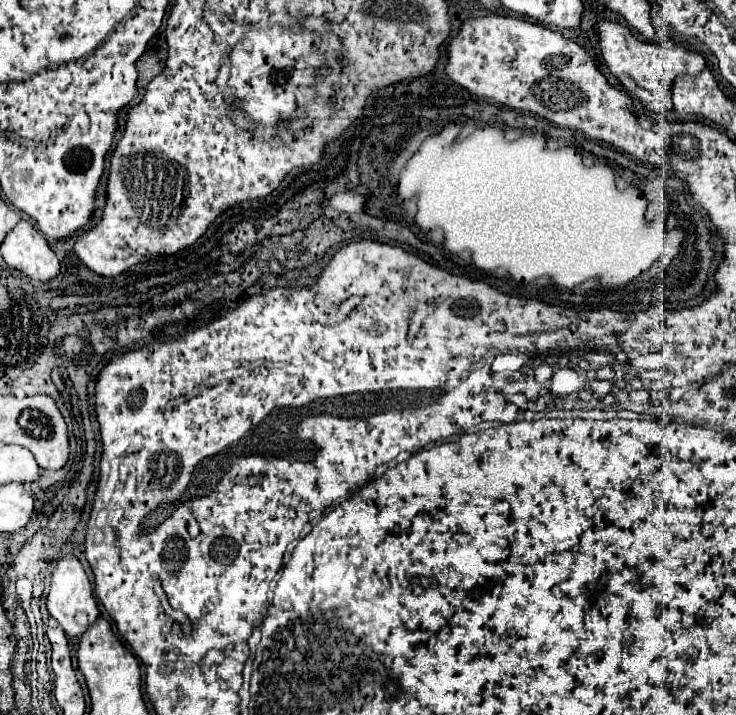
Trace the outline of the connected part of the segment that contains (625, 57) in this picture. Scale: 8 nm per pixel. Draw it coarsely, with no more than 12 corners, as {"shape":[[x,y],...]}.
{"shape":[[597,22],[603,58],[649,110],[671,112],[671,84],[705,68],[677,42],[645,42]]}

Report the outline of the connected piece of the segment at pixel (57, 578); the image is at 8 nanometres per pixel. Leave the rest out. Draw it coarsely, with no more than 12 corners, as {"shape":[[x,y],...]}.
{"shape":[[63,556],[53,570],[47,610],[67,638],[99,618],[81,562]]}

